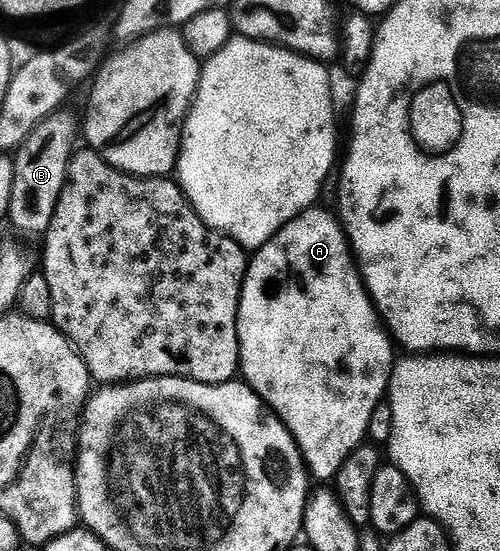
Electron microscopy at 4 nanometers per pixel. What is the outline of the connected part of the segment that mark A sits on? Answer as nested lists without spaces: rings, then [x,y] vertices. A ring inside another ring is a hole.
[[[315,207],[306,209],[299,217],[292,219],[261,249],[249,258],[246,278],[242,284],[242,298],[238,308],[238,342],[240,343],[240,373],[248,382],[250,388],[257,391],[258,396],[270,406],[271,409],[281,410],[282,400],[286,397],[286,389],[290,392],[290,401],[294,410],[288,416],[288,428],[298,448],[302,450],[302,457],[306,460],[306,468],[313,480],[318,483],[330,483],[335,480],[344,467],[344,463],[356,451],[359,445],[367,440],[370,432],[370,420],[366,417],[366,301],[370,293],[366,283],[362,280],[360,266],[350,247],[350,238],[347,237],[342,222],[333,212]],[[282,377],[290,377],[285,385]]]

